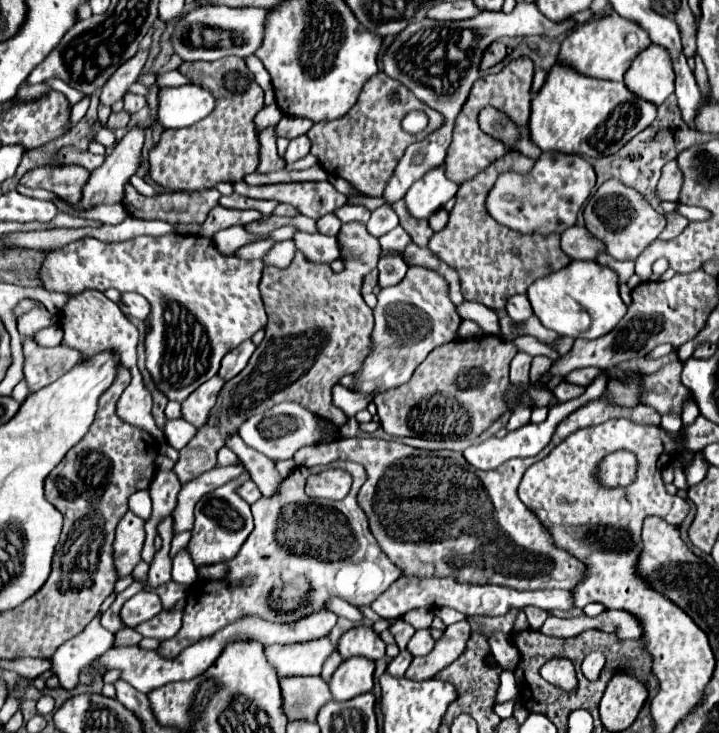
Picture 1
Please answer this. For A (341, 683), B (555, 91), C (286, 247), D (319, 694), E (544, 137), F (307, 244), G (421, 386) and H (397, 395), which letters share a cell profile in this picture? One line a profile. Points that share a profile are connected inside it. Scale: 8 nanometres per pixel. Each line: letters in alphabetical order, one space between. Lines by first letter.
A
B E
C
D
F
G H

